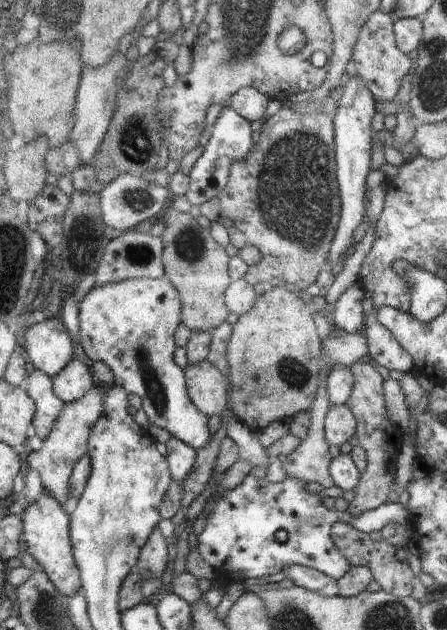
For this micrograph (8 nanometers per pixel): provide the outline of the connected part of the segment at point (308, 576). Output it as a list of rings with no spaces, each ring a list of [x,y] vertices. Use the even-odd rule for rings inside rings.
[[[291,565],[283,571],[285,571],[286,577],[293,580],[295,585],[306,588],[311,592],[316,592],[325,597],[338,594],[336,580],[318,570],[303,565]]]

